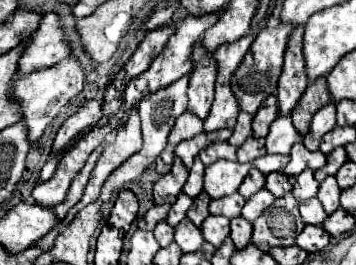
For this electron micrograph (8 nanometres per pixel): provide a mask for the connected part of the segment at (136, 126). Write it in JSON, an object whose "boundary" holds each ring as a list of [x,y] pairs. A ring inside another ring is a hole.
{"boundary":[[[134,109],[126,121],[126,125],[116,133],[116,137],[106,145],[106,149],[102,151],[102,155],[96,161],[96,167],[92,171],[92,177],[86,185],[86,191],[82,195],[82,199],[68,211],[68,215],[64,217],[64,225],[68,225],[74,215],[84,209],[88,203],[96,201],[100,195],[100,189],[104,185],[104,181],[110,177],[110,173],[120,167],[132,153],[136,153],[142,147],[142,133],[140,133],[140,117],[138,111]]]}

